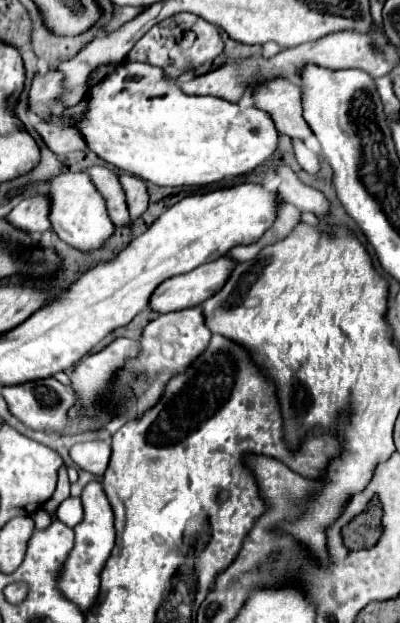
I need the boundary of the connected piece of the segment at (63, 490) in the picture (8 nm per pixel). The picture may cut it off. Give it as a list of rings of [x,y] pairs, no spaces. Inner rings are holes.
[[[61,466],[59,468],[59,484],[57,484],[57,490],[53,492],[53,496],[45,502],[45,510],[47,512],[55,512],[55,508],[65,500],[69,496],[69,478],[67,478],[67,470],[65,470],[65,466]]]

